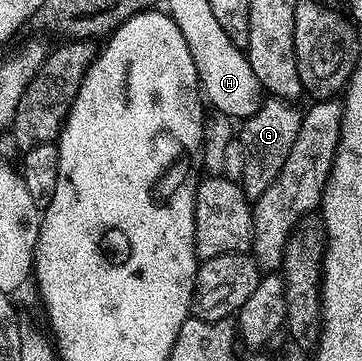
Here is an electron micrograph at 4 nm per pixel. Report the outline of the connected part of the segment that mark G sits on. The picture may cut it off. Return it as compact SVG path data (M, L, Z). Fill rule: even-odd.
M264 98L257 113L242 120L238 128L237 138L245 153L245 171L241 186L248 199L252 201L259 199L261 193L265 193L269 185L273 185L293 149L293 143L297 141L297 133L301 133L303 111L295 106L294 102L286 99Z

